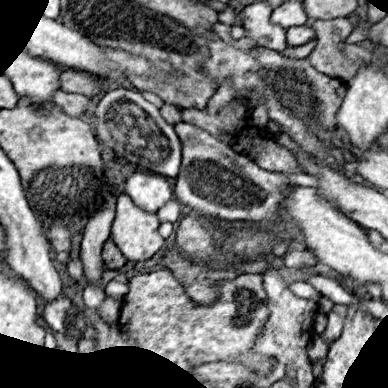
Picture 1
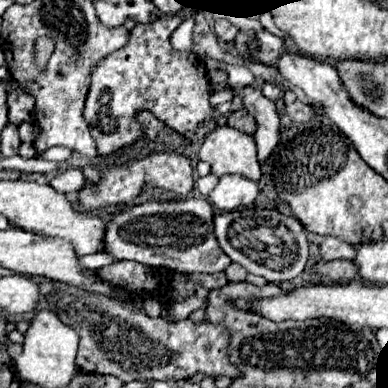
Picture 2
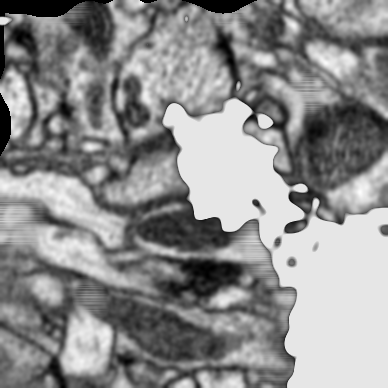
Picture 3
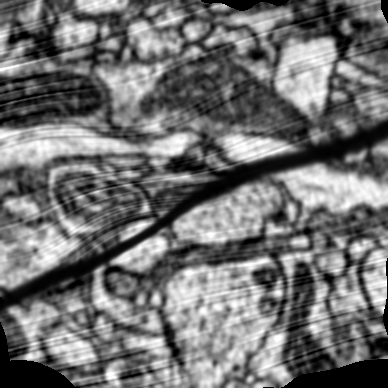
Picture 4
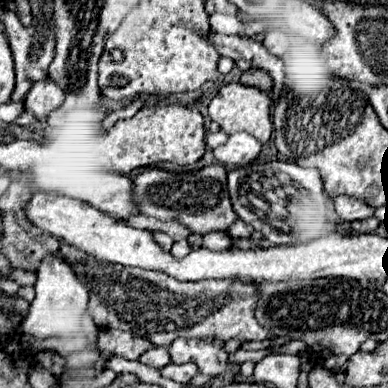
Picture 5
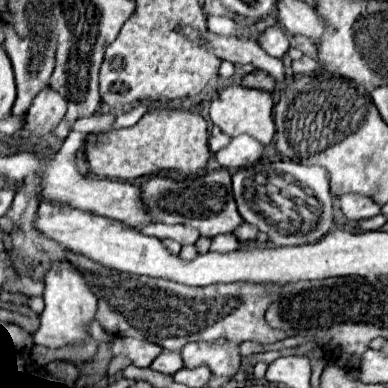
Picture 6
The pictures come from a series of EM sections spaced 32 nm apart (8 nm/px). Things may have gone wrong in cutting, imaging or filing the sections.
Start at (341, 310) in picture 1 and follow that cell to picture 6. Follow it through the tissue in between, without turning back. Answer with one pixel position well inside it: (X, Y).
(8, 127)

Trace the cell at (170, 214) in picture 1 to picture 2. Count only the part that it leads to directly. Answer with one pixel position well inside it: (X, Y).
(207, 184)

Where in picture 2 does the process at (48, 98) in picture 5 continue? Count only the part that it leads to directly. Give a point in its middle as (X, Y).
(28, 131)

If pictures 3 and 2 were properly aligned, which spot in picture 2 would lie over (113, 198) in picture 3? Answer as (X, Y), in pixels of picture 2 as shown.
(89, 203)

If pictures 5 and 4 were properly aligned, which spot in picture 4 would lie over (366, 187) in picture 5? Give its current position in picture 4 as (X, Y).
(14, 234)

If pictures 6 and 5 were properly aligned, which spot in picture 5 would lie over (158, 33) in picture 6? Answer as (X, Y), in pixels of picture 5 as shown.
(159, 27)

